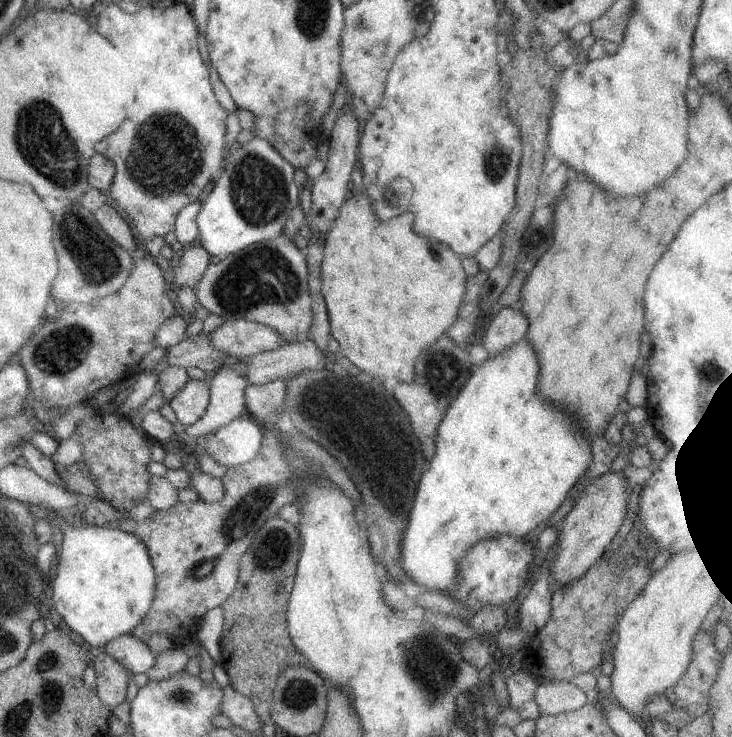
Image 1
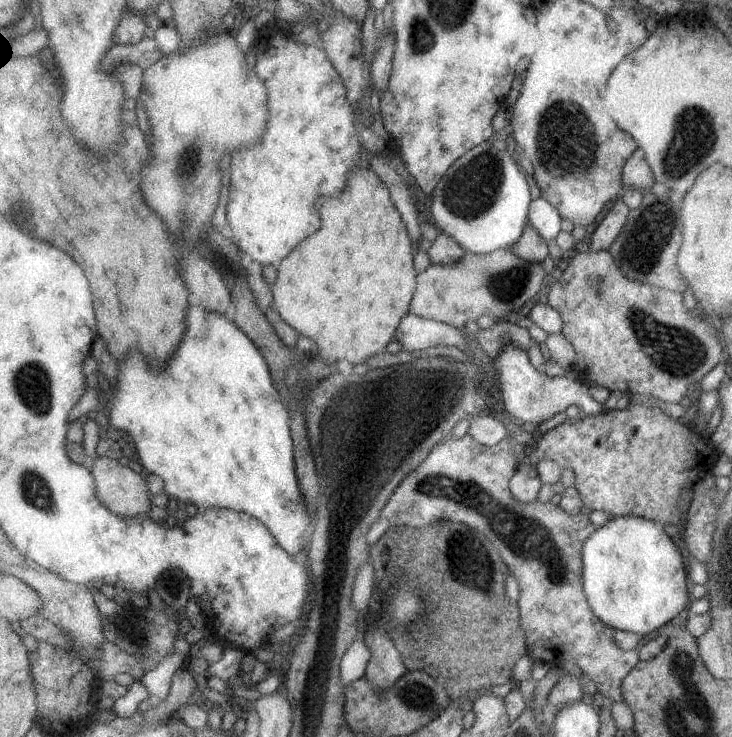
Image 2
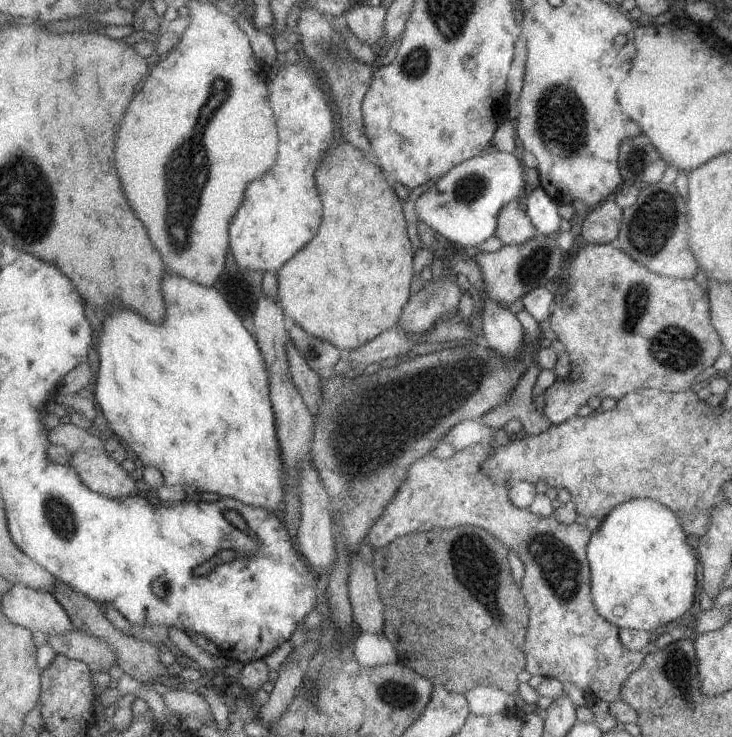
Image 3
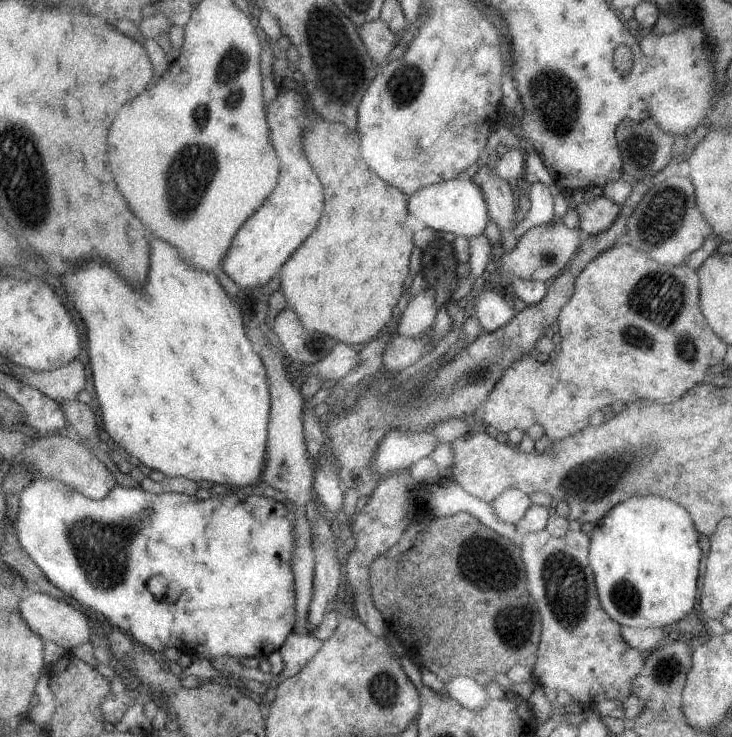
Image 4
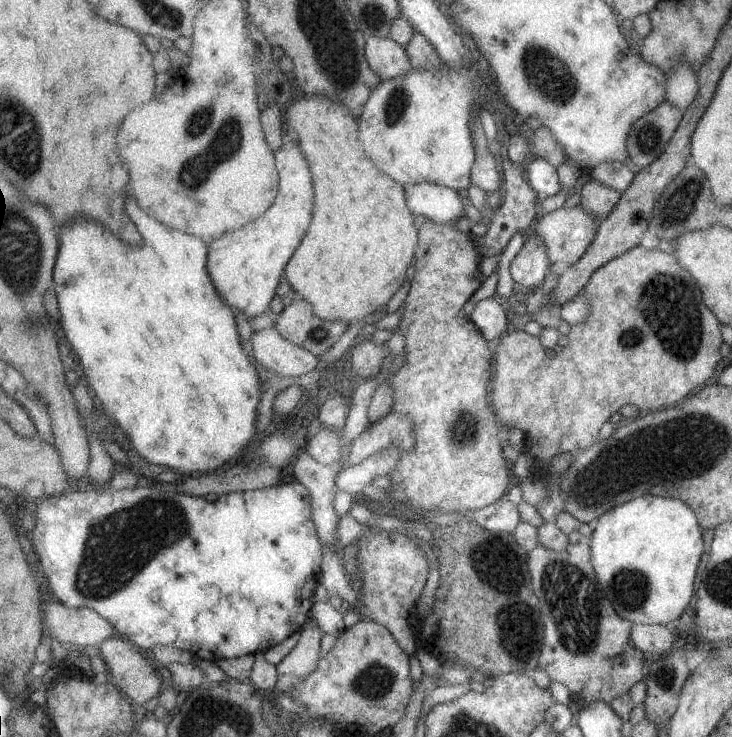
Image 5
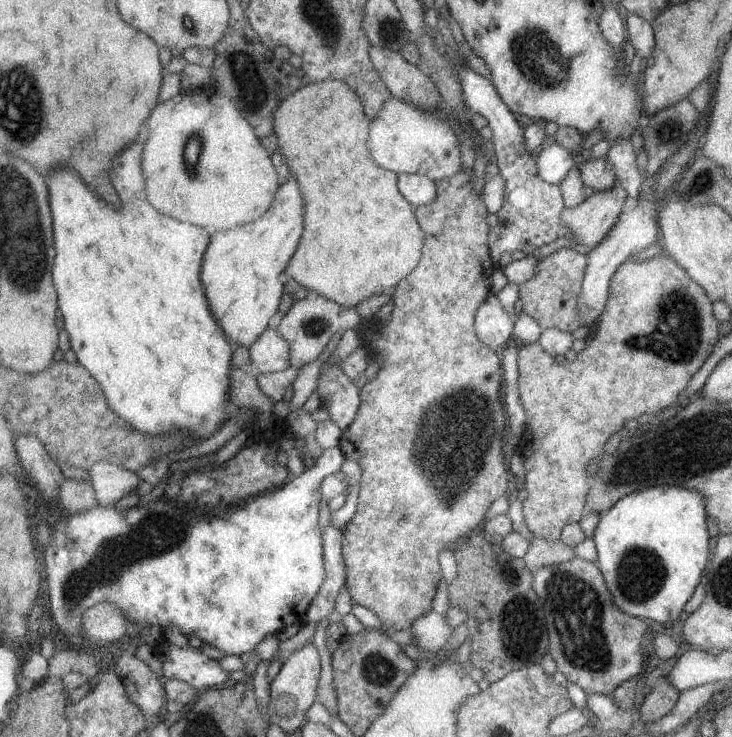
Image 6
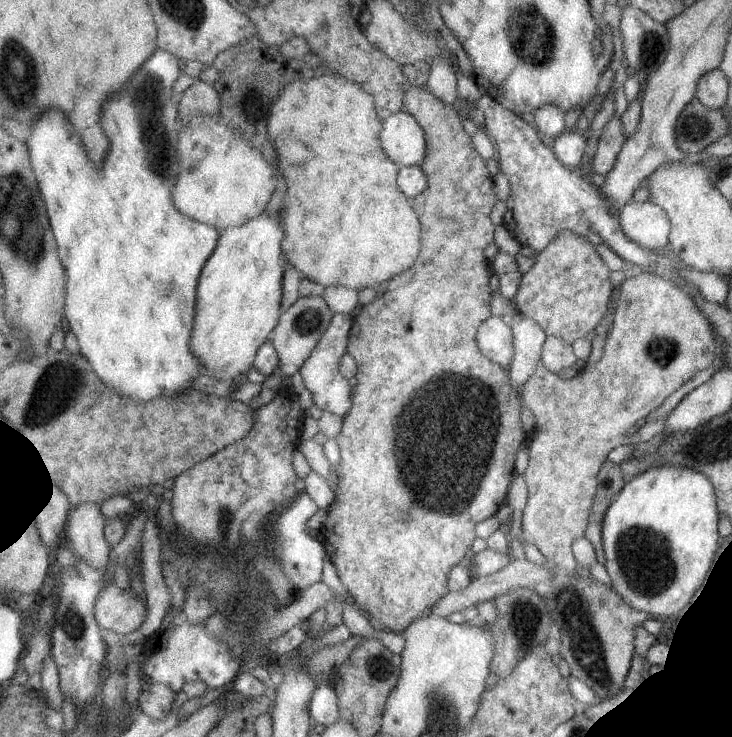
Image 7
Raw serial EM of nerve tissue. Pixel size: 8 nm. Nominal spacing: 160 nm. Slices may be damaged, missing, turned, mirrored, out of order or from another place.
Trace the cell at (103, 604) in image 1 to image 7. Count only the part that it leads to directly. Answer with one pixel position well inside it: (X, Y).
(659, 536)

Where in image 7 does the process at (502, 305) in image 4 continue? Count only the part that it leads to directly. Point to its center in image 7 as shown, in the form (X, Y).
(496, 336)

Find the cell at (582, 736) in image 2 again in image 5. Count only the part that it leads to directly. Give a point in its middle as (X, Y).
(603, 727)

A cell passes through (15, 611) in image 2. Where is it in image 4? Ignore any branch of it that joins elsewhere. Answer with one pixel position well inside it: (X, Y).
(57, 622)

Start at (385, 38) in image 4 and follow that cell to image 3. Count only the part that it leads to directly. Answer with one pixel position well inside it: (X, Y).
(368, 23)

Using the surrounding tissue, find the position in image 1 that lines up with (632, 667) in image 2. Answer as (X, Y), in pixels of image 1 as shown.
(99, 667)

